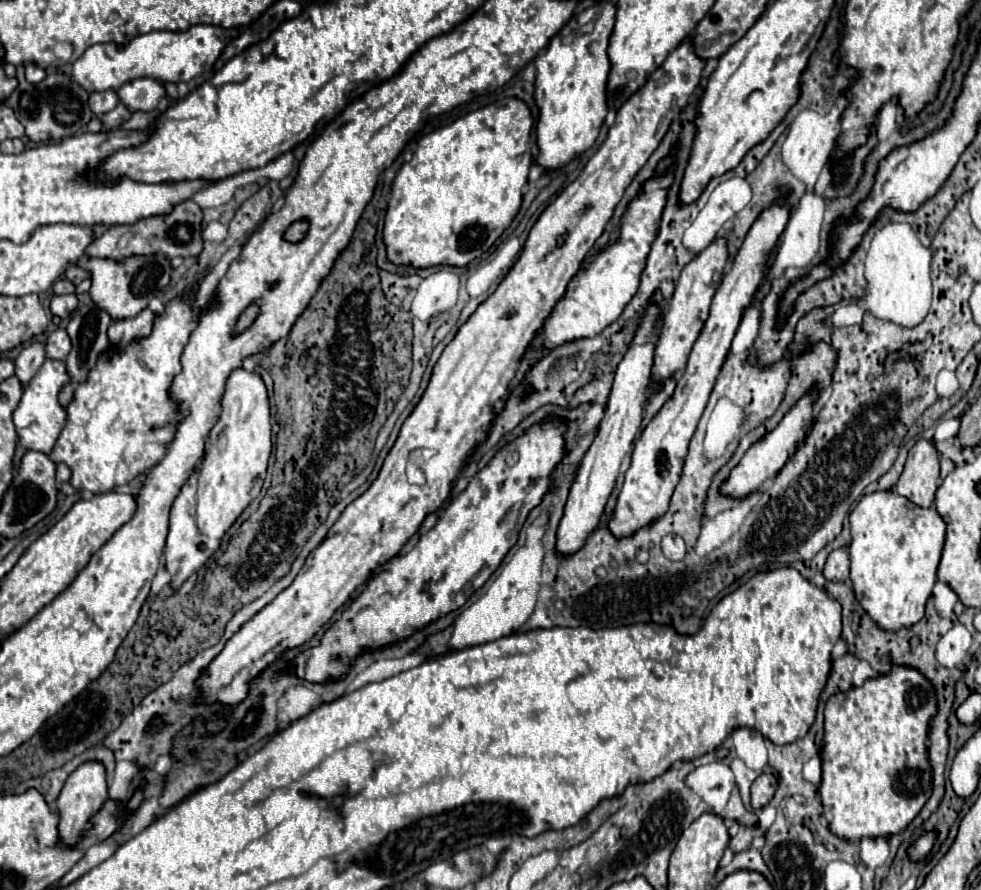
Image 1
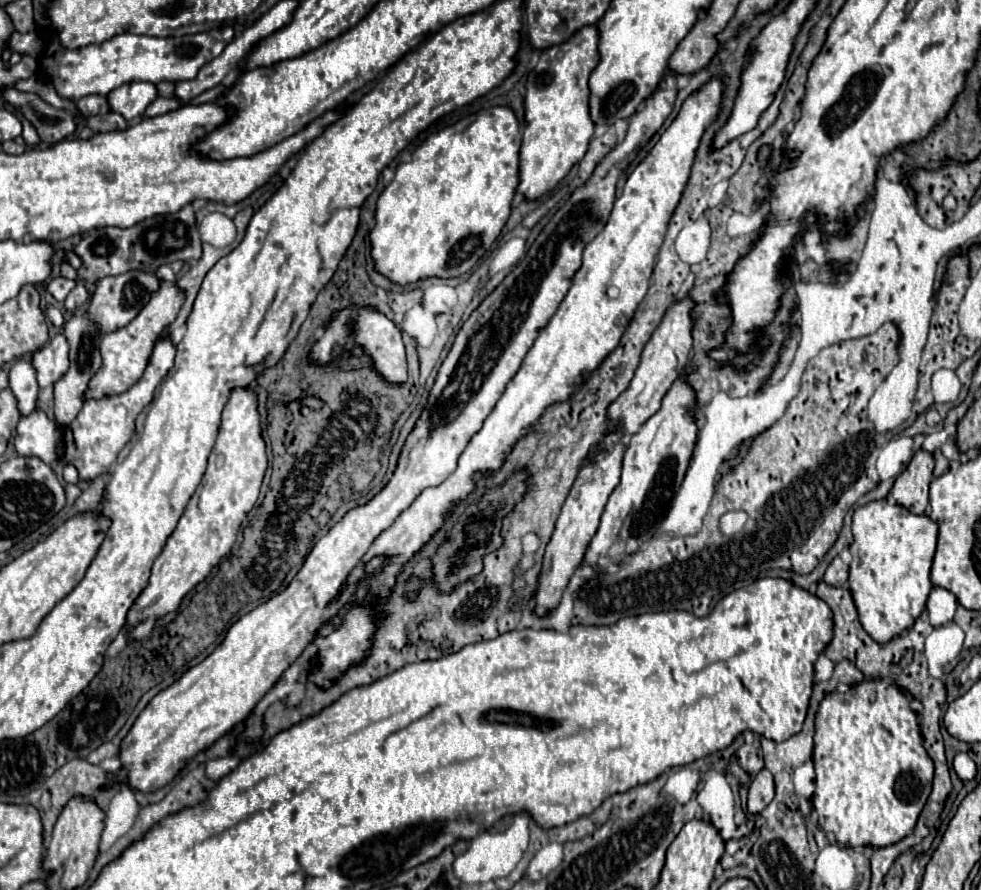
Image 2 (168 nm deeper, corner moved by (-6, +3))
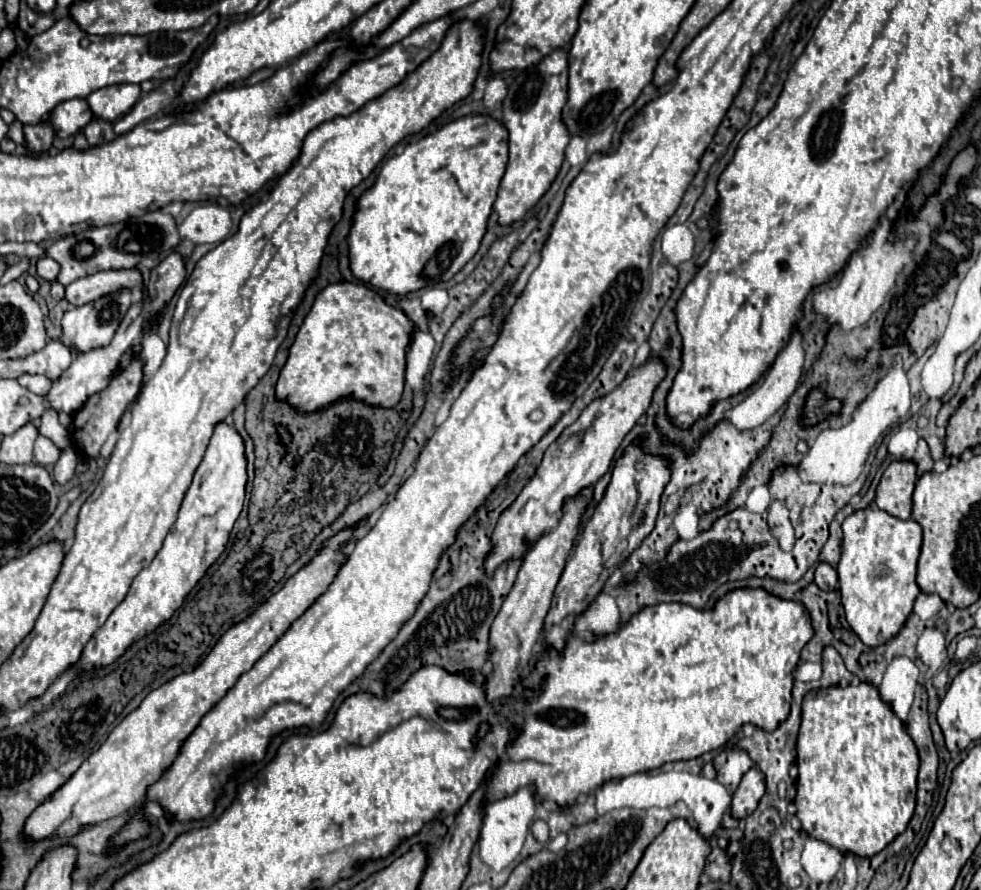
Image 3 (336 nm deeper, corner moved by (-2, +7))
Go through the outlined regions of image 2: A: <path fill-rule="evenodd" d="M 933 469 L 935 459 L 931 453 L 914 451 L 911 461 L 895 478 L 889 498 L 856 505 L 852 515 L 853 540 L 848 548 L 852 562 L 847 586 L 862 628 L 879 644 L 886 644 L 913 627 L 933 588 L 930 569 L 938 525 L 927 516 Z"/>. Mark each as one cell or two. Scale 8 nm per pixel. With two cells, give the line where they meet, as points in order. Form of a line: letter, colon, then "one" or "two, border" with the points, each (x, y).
A: two, border (889, 499), (894, 500), (914, 514), (926, 514)

